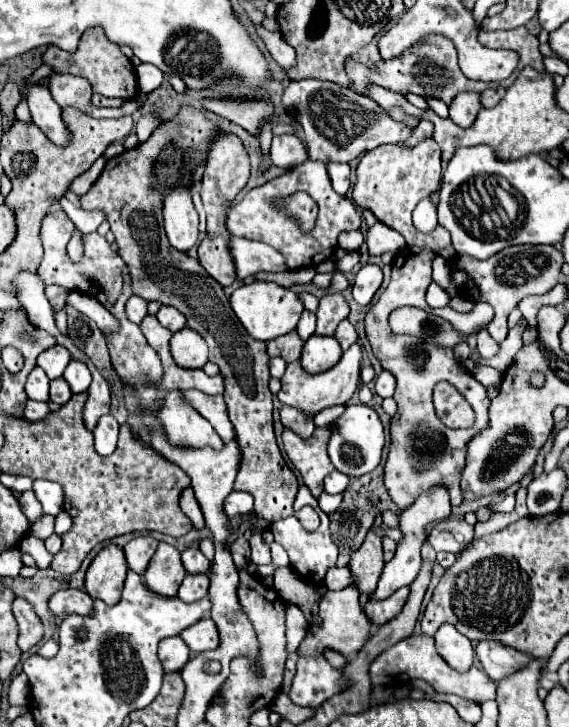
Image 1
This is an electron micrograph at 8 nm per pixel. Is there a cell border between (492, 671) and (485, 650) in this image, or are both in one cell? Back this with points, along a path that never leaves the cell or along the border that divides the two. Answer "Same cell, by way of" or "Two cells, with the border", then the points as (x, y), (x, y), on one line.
Same cell, by way of (488, 665)

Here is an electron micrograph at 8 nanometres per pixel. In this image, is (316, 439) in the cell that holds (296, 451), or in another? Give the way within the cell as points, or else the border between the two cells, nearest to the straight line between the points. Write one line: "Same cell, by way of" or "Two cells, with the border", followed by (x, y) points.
Same cell, by way of (309, 450)

